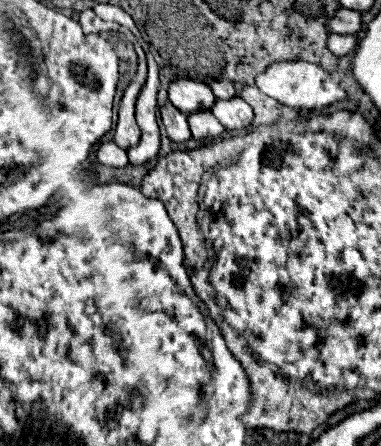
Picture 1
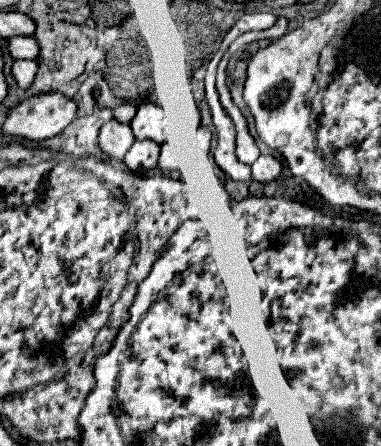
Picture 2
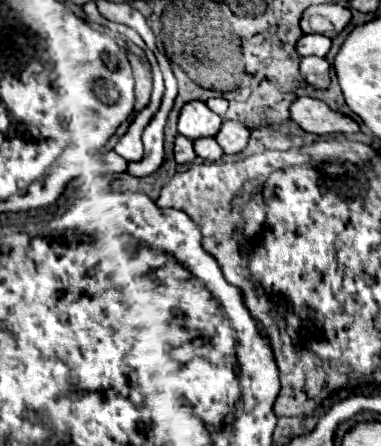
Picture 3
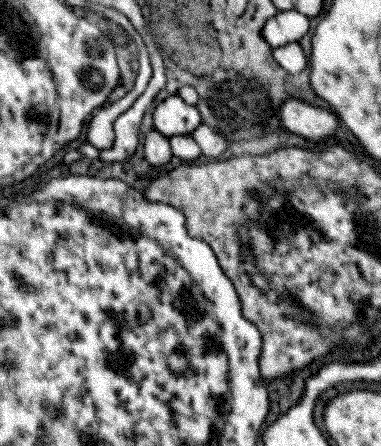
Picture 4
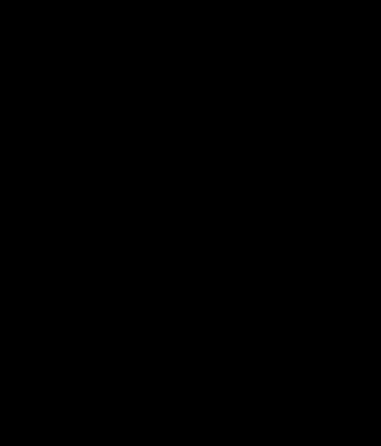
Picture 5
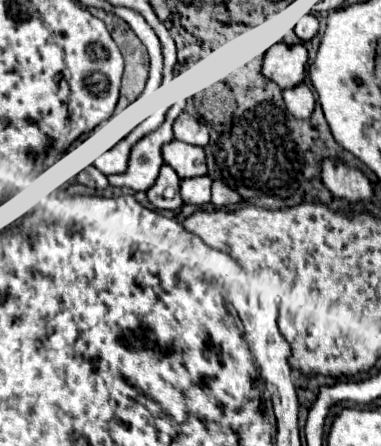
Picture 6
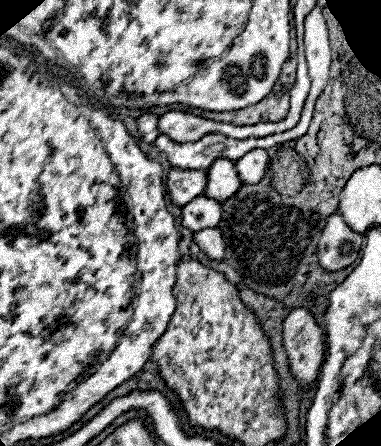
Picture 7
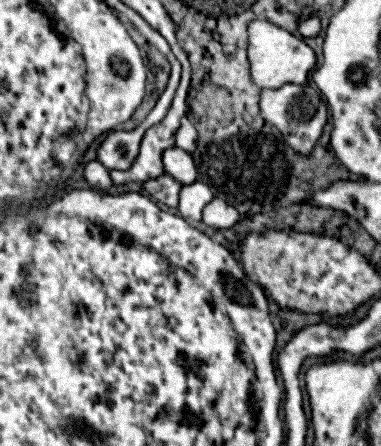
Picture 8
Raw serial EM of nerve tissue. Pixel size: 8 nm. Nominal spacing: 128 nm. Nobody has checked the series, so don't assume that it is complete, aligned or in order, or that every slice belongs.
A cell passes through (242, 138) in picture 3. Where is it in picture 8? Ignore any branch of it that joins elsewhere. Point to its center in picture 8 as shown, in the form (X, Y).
(219, 215)

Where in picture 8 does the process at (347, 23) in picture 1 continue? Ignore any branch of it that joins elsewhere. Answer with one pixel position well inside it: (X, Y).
(278, 57)

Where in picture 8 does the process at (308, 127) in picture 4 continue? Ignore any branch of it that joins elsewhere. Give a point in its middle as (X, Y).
(371, 203)

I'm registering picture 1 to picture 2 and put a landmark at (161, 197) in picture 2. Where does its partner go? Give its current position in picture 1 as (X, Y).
(189, 177)

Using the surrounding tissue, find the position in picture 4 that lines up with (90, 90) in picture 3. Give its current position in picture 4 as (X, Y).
(72, 80)

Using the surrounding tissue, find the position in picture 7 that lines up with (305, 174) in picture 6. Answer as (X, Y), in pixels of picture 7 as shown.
(292, 285)

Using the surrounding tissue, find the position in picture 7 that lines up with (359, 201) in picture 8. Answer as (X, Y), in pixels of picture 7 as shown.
(295, 351)

